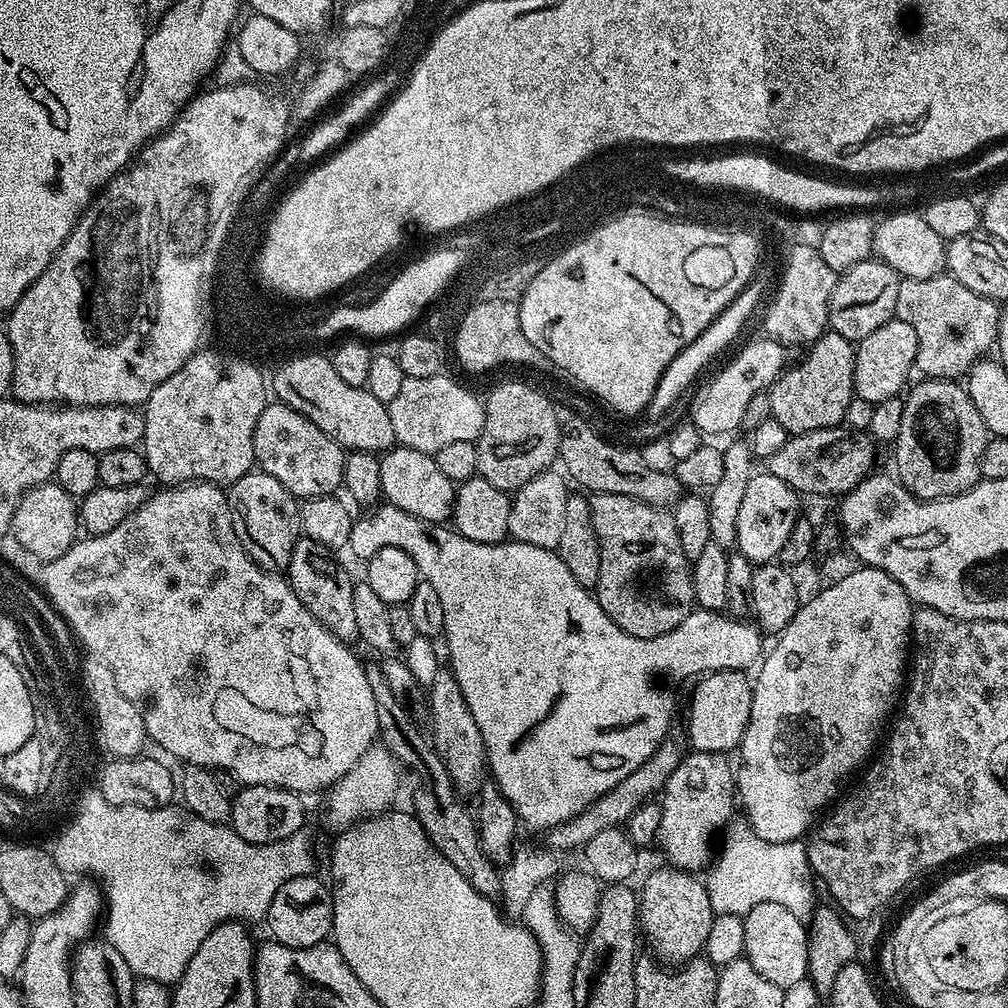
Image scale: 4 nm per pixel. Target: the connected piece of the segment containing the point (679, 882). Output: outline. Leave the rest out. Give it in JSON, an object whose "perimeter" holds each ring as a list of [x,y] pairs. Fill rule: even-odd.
{"perimeter":[[[671,866],[663,867],[654,869],[645,878],[644,885],[638,888],[638,928],[643,935],[644,932],[648,935],[648,940],[652,943],[653,948],[651,951],[657,957],[665,956],[666,959],[672,960],[668,962],[691,960],[692,957],[704,952],[704,944],[708,940],[714,915],[710,900],[707,898],[705,881],[691,871]]]}

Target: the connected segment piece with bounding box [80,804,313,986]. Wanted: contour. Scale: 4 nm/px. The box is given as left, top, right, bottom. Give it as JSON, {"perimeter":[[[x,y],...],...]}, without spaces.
{"perimeter":[[[120,804],[120,810],[122,810],[120,812],[120,822],[104,822],[104,824],[100,824],[100,826],[104,826],[104,832],[90,838],[94,852],[90,852],[90,856],[86,856],[86,860],[80,860],[80,862],[86,862],[83,871],[102,889],[102,900],[106,905],[106,915],[102,920],[102,928],[104,924],[105,933],[103,932],[103,935],[108,943],[114,946],[114,950],[118,950],[118,954],[122,954],[122,958],[126,958],[126,966],[130,966],[133,977],[156,980],[165,986],[175,985],[176,981],[182,978],[194,950],[198,950],[198,946],[202,946],[202,938],[206,938],[206,934],[210,934],[210,930],[214,930],[219,924],[228,921],[236,922],[244,918],[240,916],[249,916],[252,920],[258,919],[259,916],[260,919],[267,917],[268,907],[274,898],[274,894],[278,892],[278,886],[282,886],[282,882],[286,882],[291,876],[303,876],[313,871],[312,840],[304,830],[260,844],[240,837],[227,823],[207,821],[206,818],[193,815],[192,812],[185,810],[183,807],[172,807]]]}

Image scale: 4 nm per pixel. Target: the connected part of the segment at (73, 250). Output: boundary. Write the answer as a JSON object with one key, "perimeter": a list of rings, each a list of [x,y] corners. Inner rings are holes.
{"perimeter":[[[256,82],[247,83],[236,83],[221,86],[213,86],[209,92],[201,91],[199,94],[192,97],[191,100],[185,104],[180,115],[172,121],[170,127],[164,129],[159,136],[148,141],[143,148],[137,151],[134,159],[129,163],[128,167],[124,169],[123,172],[114,177],[114,179],[108,181],[104,185],[102,191],[93,199],[92,203],[85,208],[82,215],[76,219],[76,224],[70,230],[70,234],[66,238],[66,242],[62,242],[60,249],[54,254],[52,261],[44,270],[37,280],[25,290],[22,294],[22,298],[18,298],[18,302],[13,306],[12,311],[7,313],[6,320],[8,320],[8,325],[6,325],[6,331],[8,334],[8,341],[10,346],[14,350],[14,378],[12,379],[12,390],[11,395],[17,400],[23,400],[26,404],[48,404],[51,402],[63,402],[65,405],[69,404],[126,404],[129,406],[140,406],[148,401],[150,394],[155,390],[160,383],[166,378],[170,378],[170,374],[174,374],[181,368],[184,363],[186,363],[192,353],[197,351],[201,347],[200,335],[204,332],[204,303],[207,302],[208,296],[204,292],[200,292],[200,287],[204,284],[204,279],[207,276],[217,275],[218,265],[222,260],[222,253],[225,249],[225,244],[228,241],[228,233],[234,227],[234,221],[237,219],[238,213],[236,214],[236,208],[240,208],[244,204],[244,199],[248,196],[248,191],[251,190],[252,184],[256,184],[260,180],[260,171],[264,167],[271,165],[273,161],[277,159],[275,157],[280,152],[280,147],[284,144],[284,139],[288,136],[288,114],[290,118],[290,108],[283,104],[276,96],[271,96],[268,92],[263,92],[259,88]]]}

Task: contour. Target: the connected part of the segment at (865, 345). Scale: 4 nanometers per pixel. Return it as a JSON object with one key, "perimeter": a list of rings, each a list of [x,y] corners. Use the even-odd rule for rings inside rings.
{"perimeter":[[[898,318],[887,320],[882,326],[878,326],[878,330],[859,340],[855,349],[852,387],[855,396],[874,405],[884,402],[886,398],[900,396],[905,391],[909,383],[908,375],[913,375],[918,354],[918,334],[914,334],[914,329],[908,323]]]}

